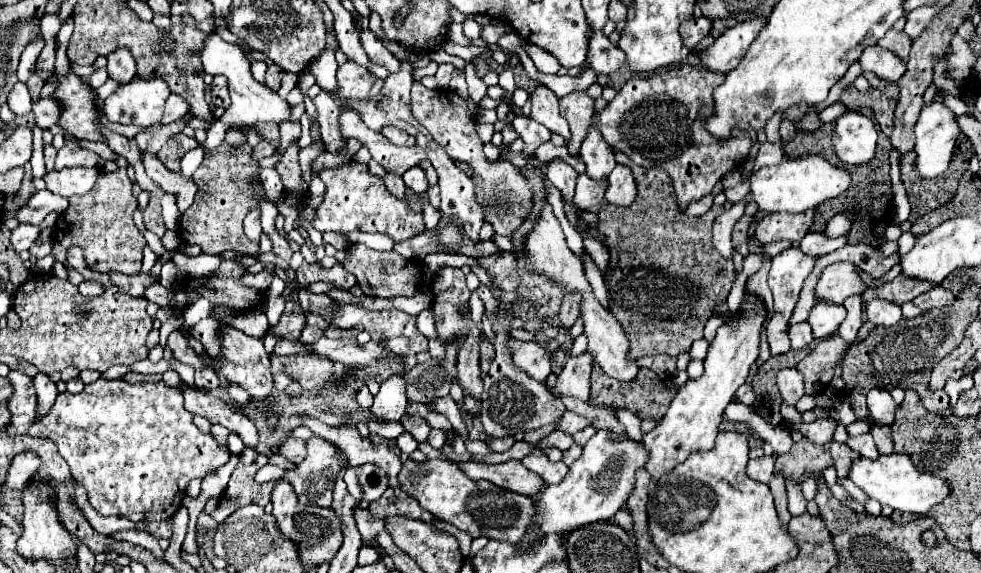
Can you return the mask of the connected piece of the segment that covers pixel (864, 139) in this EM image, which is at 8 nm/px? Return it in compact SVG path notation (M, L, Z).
M846 112L836 120L834 146L844 164L866 164L876 152L876 128L874 122L858 112Z

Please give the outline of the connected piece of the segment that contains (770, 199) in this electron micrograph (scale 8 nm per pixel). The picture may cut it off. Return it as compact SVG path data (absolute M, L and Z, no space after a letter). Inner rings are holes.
M812 154L806 158L782 160L776 166L764 166L750 178L754 202L760 206L760 210L790 212L790 214L816 208L824 200L844 194L850 188L850 184L852 184L852 178L844 168L838 168L828 160L824 160L822 156L812 156Z

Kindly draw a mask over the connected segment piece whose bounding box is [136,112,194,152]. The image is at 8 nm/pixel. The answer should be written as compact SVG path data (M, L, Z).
M188 112L186 116L182 116L180 120L172 122L172 124L164 124L160 128L152 128L152 130L142 130L136 134L136 142L138 142L138 148L142 152L158 152L166 140L170 140L172 136L180 134L184 130L184 126L188 126L188 122L194 118L192 112Z

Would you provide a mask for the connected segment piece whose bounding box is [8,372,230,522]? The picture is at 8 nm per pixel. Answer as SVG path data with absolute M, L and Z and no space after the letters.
M10 372L8 378L14 386L14 394L8 400L8 410L12 414L12 426L8 426L8 432L52 438L58 444L60 456L68 462L72 478L88 490L92 508L102 516L114 514L132 522L168 520L182 504L188 482L192 478L204 478L208 470L226 464L230 458L228 448L220 446L212 434L204 434L194 428L192 414L184 410L178 390L168 388L164 382L128 384L124 380L100 378L92 384L86 384L80 394L60 392L52 410L36 422L34 418L38 402L32 380L24 372Z

